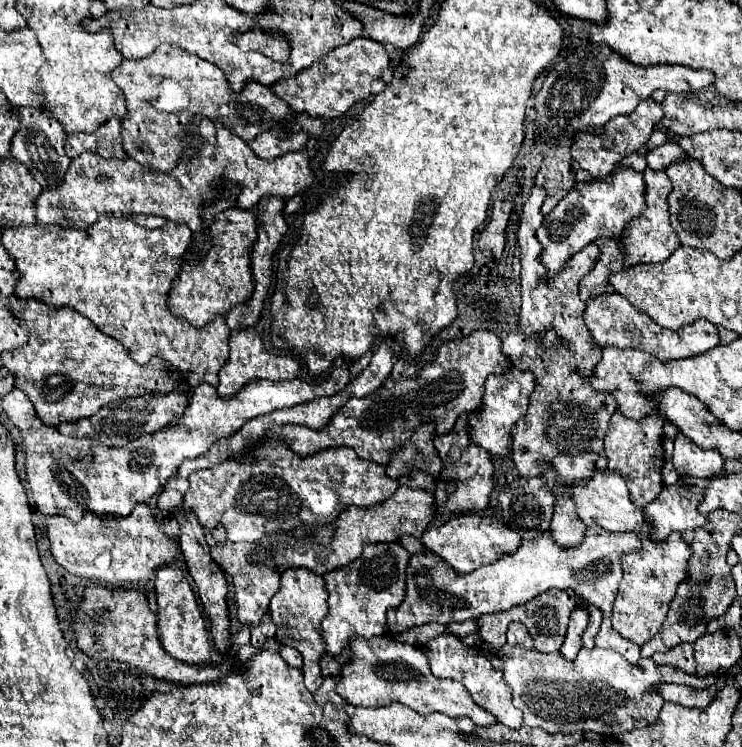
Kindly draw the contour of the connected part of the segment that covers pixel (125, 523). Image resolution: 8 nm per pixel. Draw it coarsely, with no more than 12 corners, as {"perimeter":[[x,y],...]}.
{"perimeter":[[149,504],[53,516],[53,558],[109,586],[143,586],[179,546]]}

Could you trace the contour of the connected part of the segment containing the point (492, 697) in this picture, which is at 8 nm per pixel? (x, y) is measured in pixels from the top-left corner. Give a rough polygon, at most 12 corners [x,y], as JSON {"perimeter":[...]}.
{"perimeter":[[439,634],[421,650],[437,678],[469,690],[509,728],[523,726],[511,688],[479,648]]}

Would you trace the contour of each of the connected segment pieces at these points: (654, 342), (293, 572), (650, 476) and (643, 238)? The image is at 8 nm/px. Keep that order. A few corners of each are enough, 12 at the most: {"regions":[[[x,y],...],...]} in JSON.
{"regions":[[[615,292],[583,312],[603,346],[641,348],[661,362],[719,344],[711,322],[667,330]],[[281,574],[269,614],[277,640],[301,652],[305,686],[323,682],[323,576]],[[615,412],[605,454],[645,508],[663,488],[661,416]],[[645,168],[647,210],[621,234],[623,266],[665,262],[679,248],[665,172]]]}

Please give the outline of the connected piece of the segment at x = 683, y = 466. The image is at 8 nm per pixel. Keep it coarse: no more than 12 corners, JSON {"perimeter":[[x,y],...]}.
{"perimeter":[[677,434],[673,466],[681,476],[709,478],[723,470],[717,450]]}

